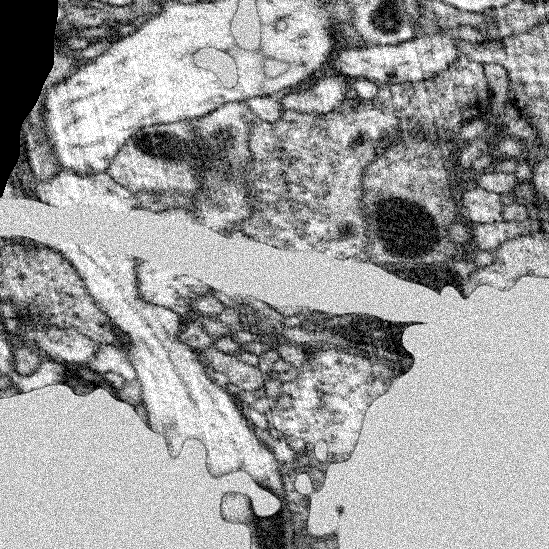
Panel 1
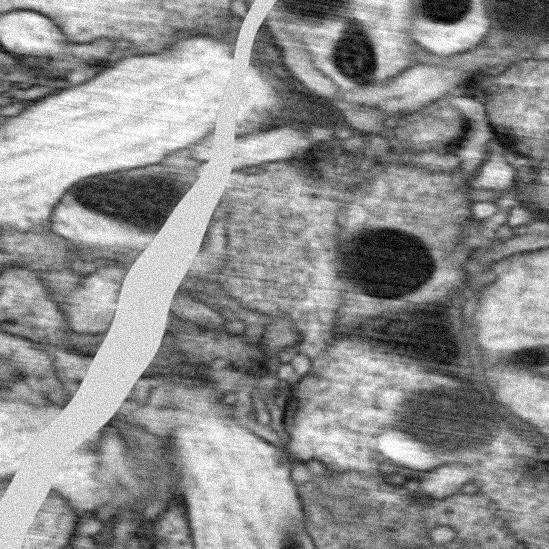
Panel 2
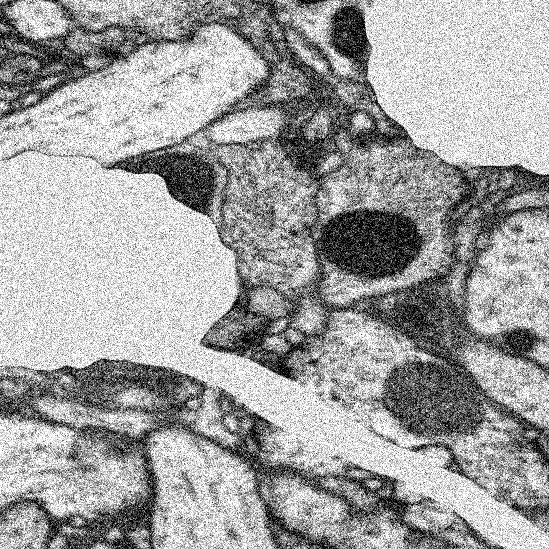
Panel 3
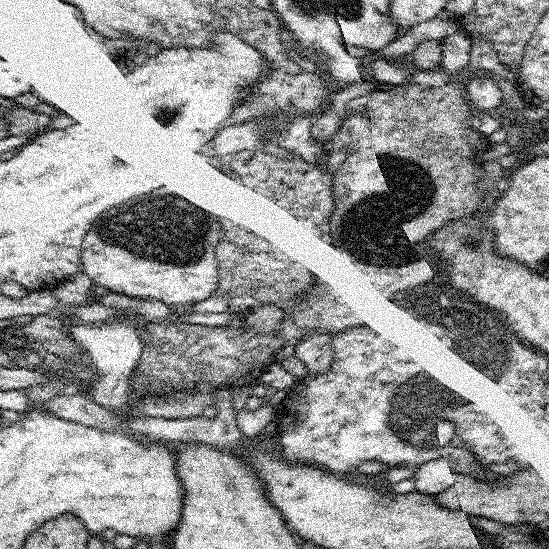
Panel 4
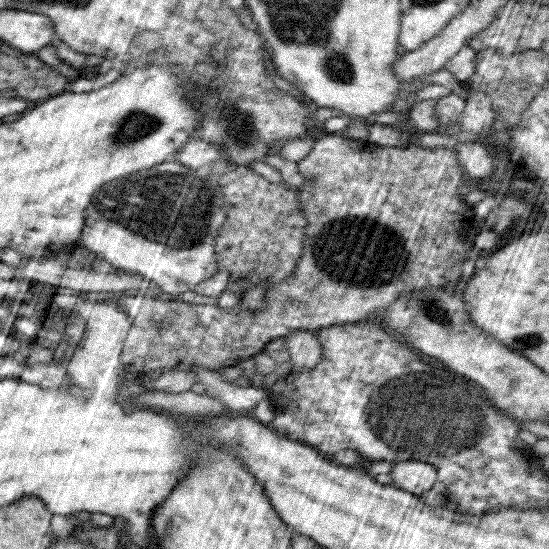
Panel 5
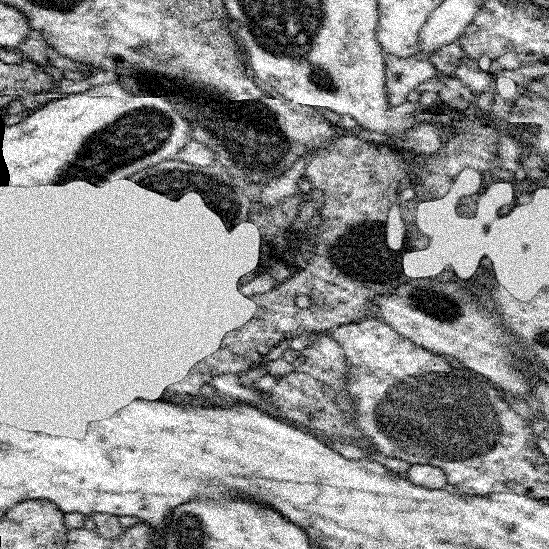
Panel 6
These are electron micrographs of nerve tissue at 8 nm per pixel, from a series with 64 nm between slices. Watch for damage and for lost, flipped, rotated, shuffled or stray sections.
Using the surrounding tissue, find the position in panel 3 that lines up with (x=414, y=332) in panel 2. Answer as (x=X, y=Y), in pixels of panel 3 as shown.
(x=403, y=309)

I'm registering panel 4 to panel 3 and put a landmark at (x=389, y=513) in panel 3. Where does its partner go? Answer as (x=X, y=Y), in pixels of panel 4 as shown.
(x=417, y=504)

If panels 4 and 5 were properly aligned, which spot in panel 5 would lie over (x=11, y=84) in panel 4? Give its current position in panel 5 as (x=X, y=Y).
(x=34, y=41)

